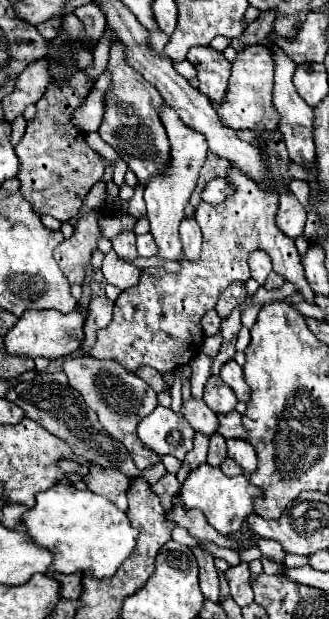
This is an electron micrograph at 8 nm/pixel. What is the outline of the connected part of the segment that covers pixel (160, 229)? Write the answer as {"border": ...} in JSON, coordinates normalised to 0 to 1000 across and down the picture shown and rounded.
{"border":[[[495,168],[483,174],[483,191],[502,204],[508,223],[520,229],[520,258],[495,278],[471,278],[441,304],[441,330],[447,330],[447,352],[459,362],[459,378],[483,397],[483,414],[508,420],[538,420],[550,410],[550,388],[544,388],[544,359],[562,352],[562,333],[593,307],[605,275],[629,255],[629,229],[623,220],[568,207],[544,184],[514,171]]]}

